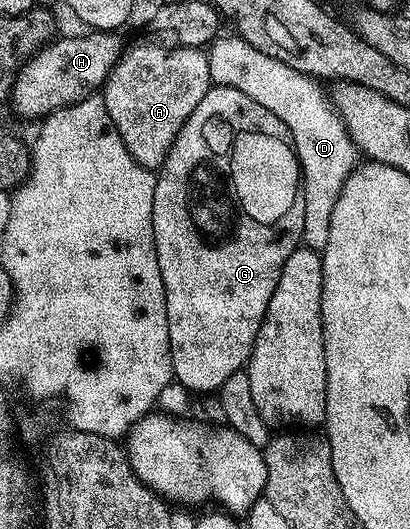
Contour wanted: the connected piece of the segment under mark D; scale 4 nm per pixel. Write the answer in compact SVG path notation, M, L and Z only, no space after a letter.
M230 32L226 38L214 38L207 47L207 53L209 81L212 85L235 88L251 96L255 104L263 104L267 112L279 116L297 154L297 163L301 166L301 241L308 249L324 251L335 200L339 198L343 184L359 162L359 151L349 138L341 118L327 99L326 93L324 96L310 75L300 74L295 68L267 56L267 52L255 48L246 38L236 33Z

